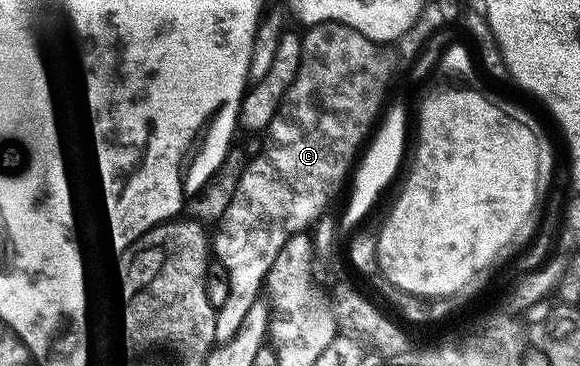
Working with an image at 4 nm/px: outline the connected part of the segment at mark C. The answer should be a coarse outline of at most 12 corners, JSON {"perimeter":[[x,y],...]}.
{"perimeter":[[340,22],[302,35],[213,254],[226,344],[295,234],[328,213],[391,58]]}

